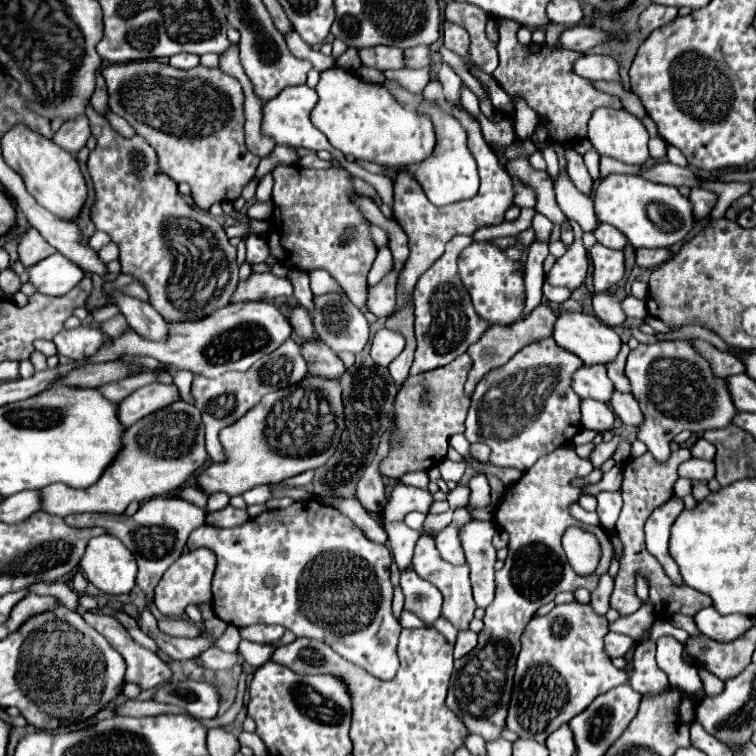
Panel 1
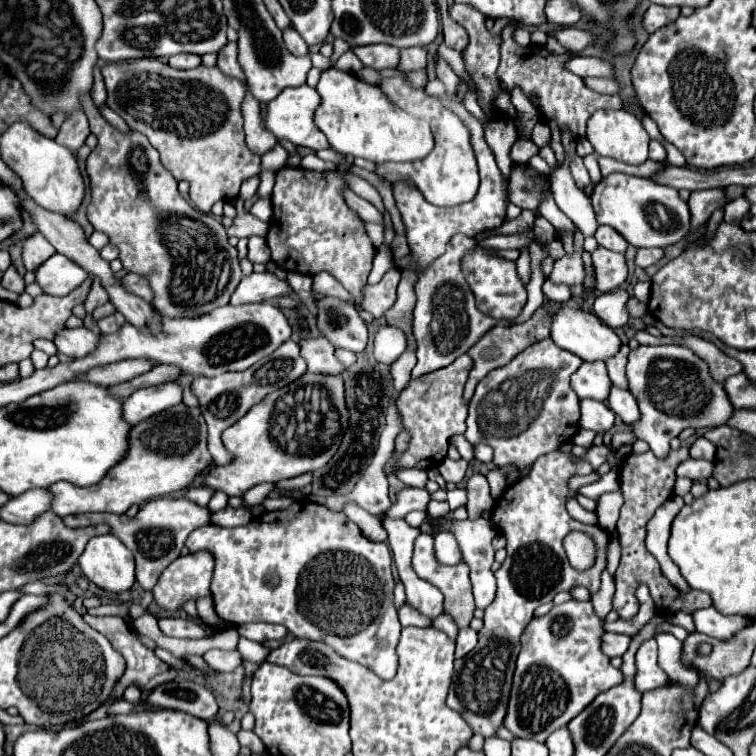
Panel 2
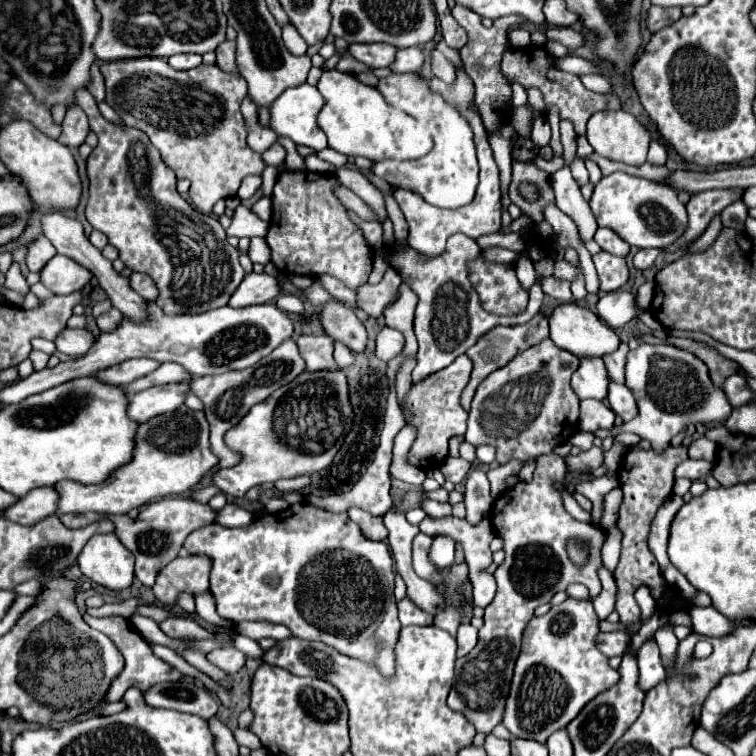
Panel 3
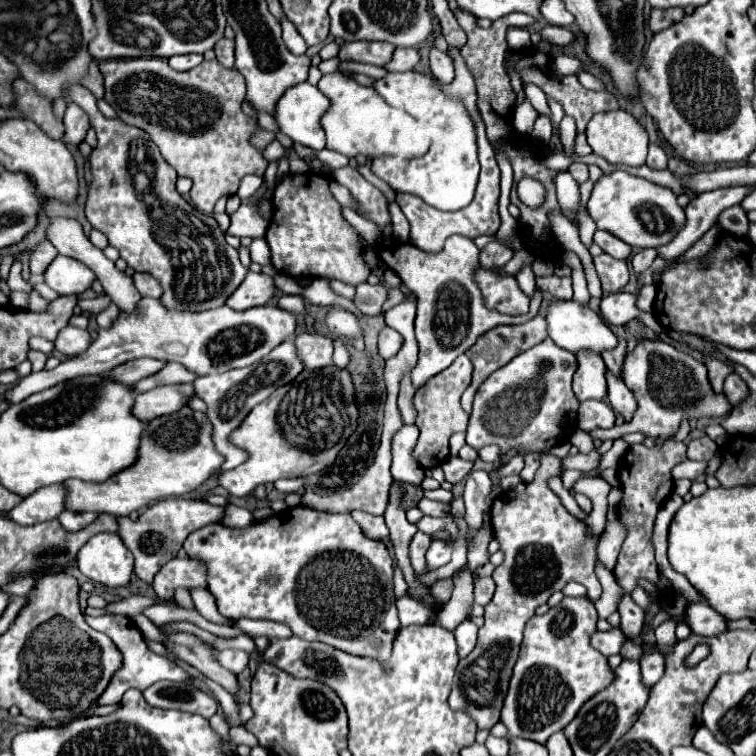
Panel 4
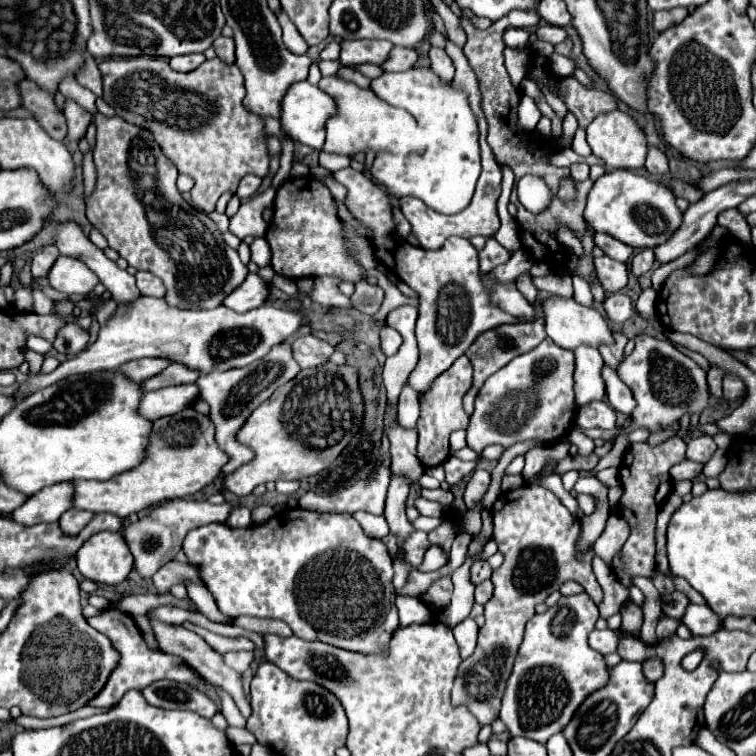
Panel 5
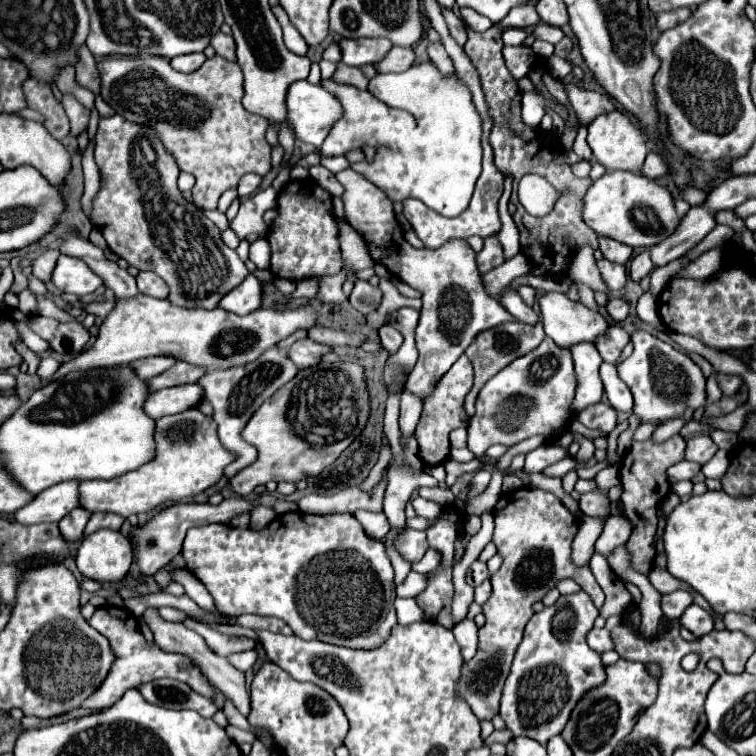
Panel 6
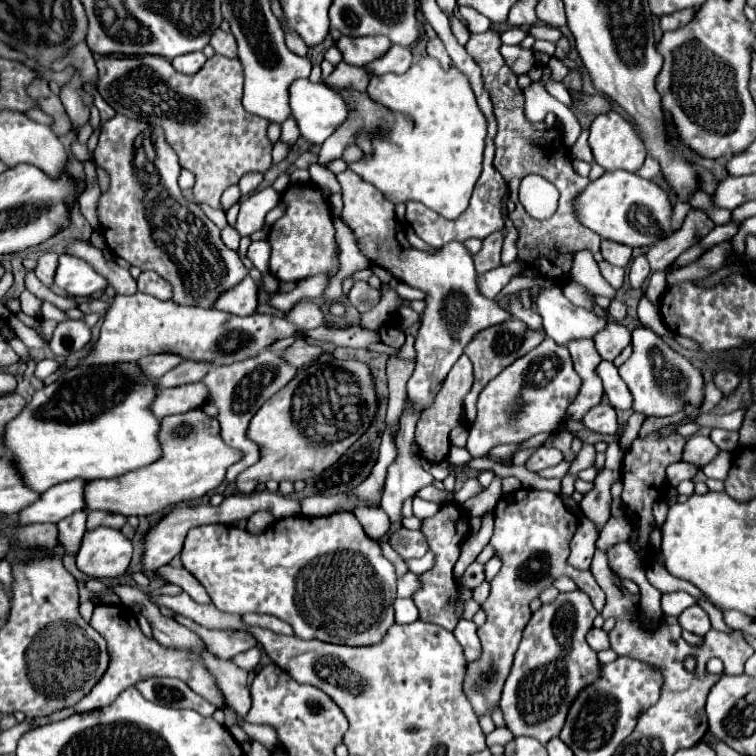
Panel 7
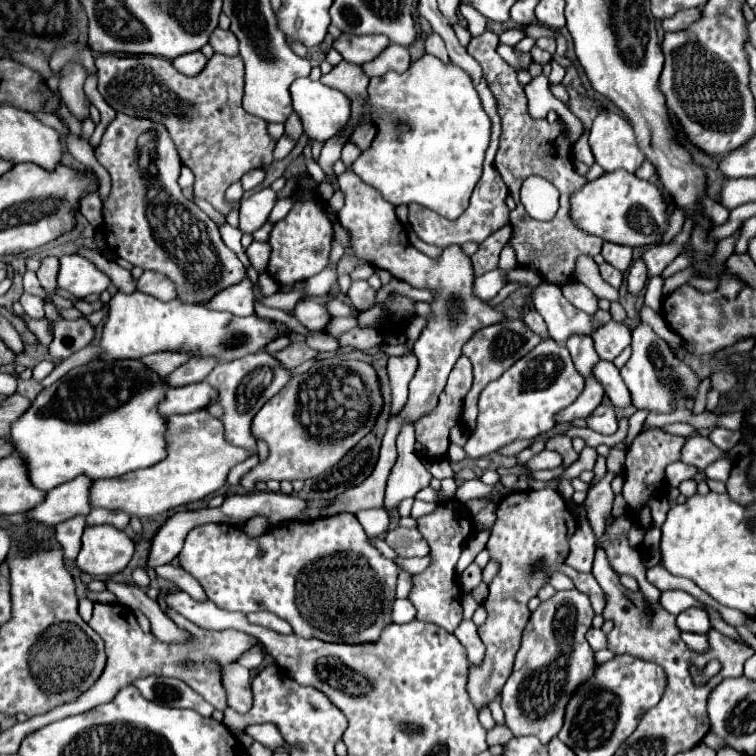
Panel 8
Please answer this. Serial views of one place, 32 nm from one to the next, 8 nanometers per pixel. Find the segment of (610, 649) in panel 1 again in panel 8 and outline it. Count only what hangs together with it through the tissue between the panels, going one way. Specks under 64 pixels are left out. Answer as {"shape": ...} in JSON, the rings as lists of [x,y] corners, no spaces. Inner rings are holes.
{"shape":[[[590,628],[590,630],[586,632],[586,640],[588,640],[588,644],[590,644],[594,650],[604,650],[604,648],[608,648],[606,634],[604,634],[602,630],[598,630],[598,628]]]}

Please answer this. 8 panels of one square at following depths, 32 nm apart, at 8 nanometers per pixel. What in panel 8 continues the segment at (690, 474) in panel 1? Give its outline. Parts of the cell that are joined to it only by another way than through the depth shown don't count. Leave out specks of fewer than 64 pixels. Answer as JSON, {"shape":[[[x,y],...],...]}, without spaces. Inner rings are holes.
{"shape":[[[676,462],[676,464],[670,464],[666,468],[666,482],[670,486],[678,486],[682,480],[690,480],[696,474],[698,474],[696,466],[690,466],[690,464],[684,464],[684,462]]]}

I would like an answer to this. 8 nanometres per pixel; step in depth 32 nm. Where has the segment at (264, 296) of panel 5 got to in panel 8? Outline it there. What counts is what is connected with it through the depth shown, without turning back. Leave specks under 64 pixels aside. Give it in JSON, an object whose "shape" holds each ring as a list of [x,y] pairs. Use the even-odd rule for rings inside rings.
{"shape":[[[244,278],[240,284],[234,284],[232,288],[226,288],[212,300],[212,304],[206,304],[206,308],[212,310],[224,310],[232,312],[234,316],[252,316],[254,314],[254,284],[250,278]]]}

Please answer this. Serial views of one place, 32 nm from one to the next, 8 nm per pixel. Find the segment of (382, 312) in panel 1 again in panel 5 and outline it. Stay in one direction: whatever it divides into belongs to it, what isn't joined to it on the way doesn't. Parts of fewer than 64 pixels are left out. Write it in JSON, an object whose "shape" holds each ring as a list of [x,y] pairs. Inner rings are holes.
{"shape":[[[362,280],[360,284],[356,284],[356,292],[352,294],[352,304],[356,310],[360,310],[362,314],[376,314],[382,306],[384,300],[384,290],[380,286],[372,286],[366,280]]]}

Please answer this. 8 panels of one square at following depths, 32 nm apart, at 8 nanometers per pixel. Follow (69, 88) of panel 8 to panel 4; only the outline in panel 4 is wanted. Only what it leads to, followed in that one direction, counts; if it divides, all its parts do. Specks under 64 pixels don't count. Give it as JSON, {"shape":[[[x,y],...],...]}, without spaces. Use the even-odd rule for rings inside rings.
{"shape":[[[70,102],[68,108],[66,108],[64,128],[66,128],[66,130],[64,130],[64,136],[62,136],[62,142],[64,142],[64,144],[74,144],[74,146],[78,146],[80,142],[84,142],[84,136],[86,136],[90,124],[88,124],[86,112],[84,112],[80,106],[76,106],[74,102]]]}

